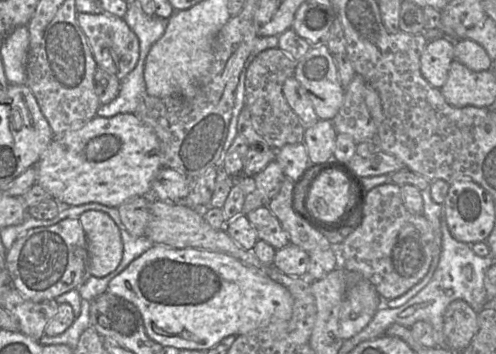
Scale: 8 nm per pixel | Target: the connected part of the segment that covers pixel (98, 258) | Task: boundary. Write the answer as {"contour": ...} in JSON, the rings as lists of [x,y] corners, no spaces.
{"contour":[[[89,210],[79,216],[88,246],[88,273],[105,277],[119,265],[123,256],[121,230],[106,213]]]}

